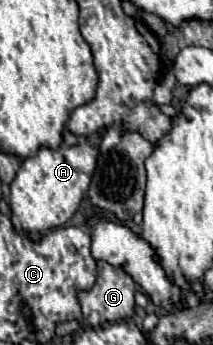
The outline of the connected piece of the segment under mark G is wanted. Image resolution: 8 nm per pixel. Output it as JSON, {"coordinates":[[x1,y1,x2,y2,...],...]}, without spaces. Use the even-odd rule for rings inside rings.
{"coordinates":[[98,261,98,277,94,287,90,291,78,291,84,327,91,327,85,318,88,311,96,311,94,314,89,313,89,317,94,316,94,322,98,322,98,325,130,317,134,309,134,291,136,283,128,273,124,273,124,269,108,265,106,261]]}

